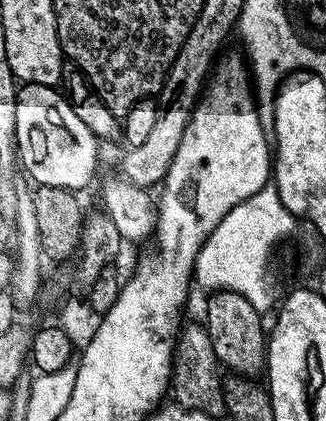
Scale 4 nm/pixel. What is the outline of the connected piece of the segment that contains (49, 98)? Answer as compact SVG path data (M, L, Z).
M21 85L16 92L16 112L18 162L28 169L33 183L80 192L96 174L98 139L78 120L63 93L51 86Z

